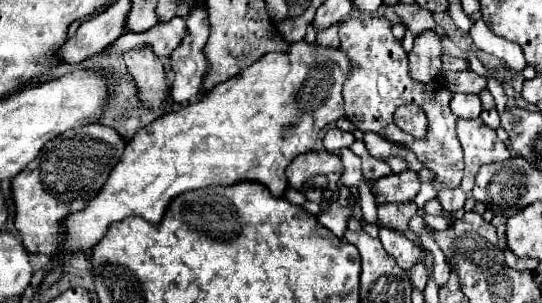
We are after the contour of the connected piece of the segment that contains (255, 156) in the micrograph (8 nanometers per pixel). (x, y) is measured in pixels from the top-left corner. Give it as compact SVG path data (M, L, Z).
M299 40L299 42L291 42L289 44L289 52L269 52L265 54L259 62L255 62L253 66L249 66L249 70L241 70L241 74L237 74L235 78L229 78L227 82L221 82L217 84L211 92L205 92L197 102L189 102L185 106L181 106L179 110L173 110L157 120L153 120L149 126L145 126L143 130L139 130L135 134L133 140L129 140L119 164L113 168L113 172L109 174L109 182L105 182L105 186L101 188L101 194L97 194L97 198L93 198L93 202L89 202L89 206L77 214L71 214L63 224L65 224L65 240L61 244L61 252L91 252L93 246L105 236L105 230L109 224L113 222L119 222L119 220L125 220L129 216L141 216L145 218L147 222L153 222L157 224L161 218L163 218L163 212L167 208L167 204L181 192L187 192L187 190L197 190L197 188L205 188L205 186L211 186L211 184L219 184L219 186L227 186L231 182L239 182L239 180L257 180L257 182L263 182L265 186L269 186L271 194L277 194L277 196L283 196L289 182L287 182L287 176L285 176L285 168L287 164L301 152L309 152L313 150L315 146L315 140L317 140L317 134L331 122L337 122L341 116L343 116L343 84L345 80L349 78L351 74L351 60L347 54L343 54L343 48L327 48L327 46L319 46L317 42L305 42L305 40Z

